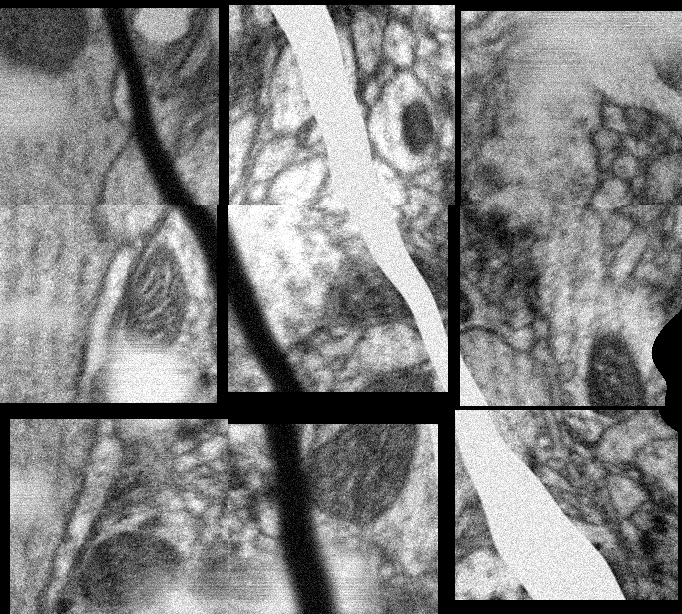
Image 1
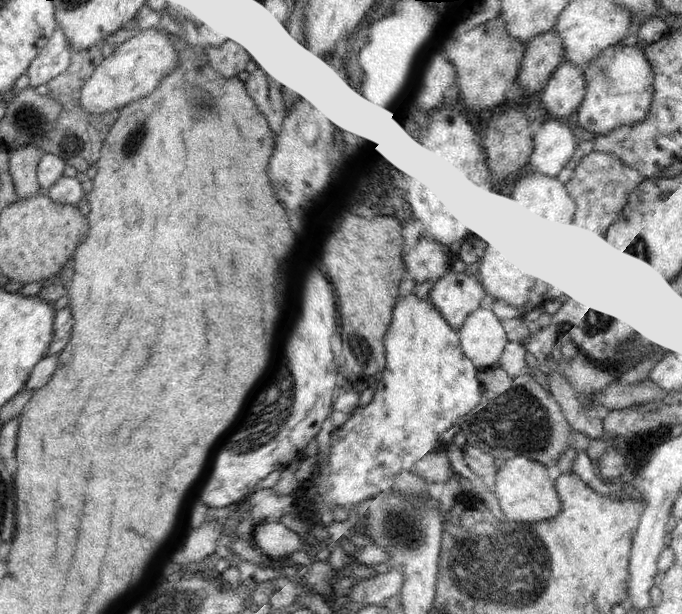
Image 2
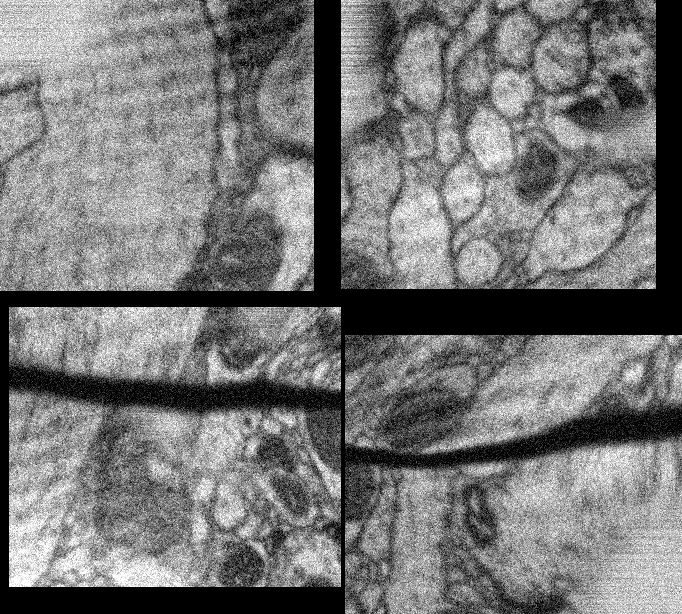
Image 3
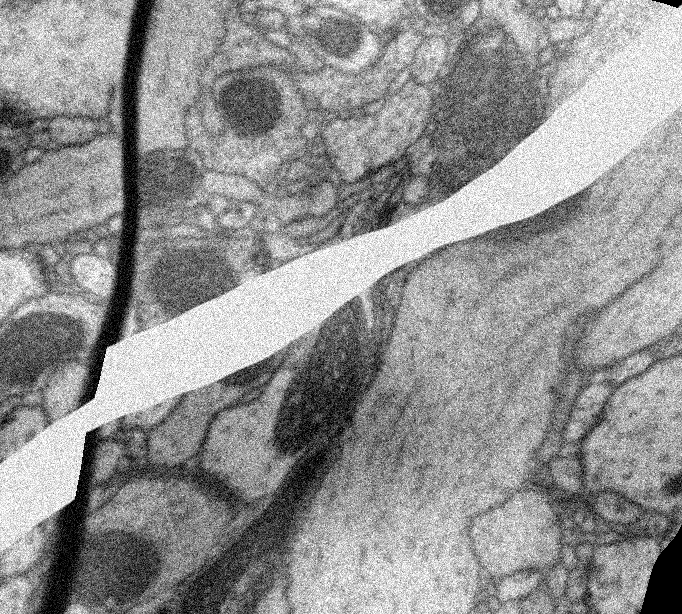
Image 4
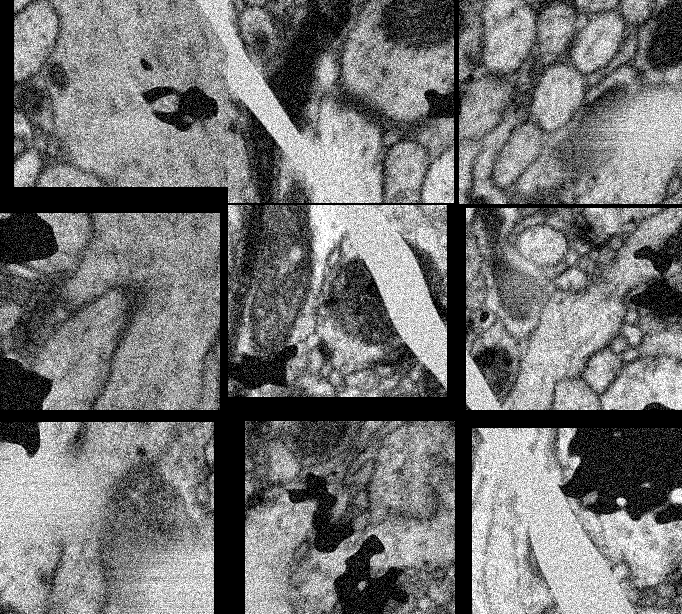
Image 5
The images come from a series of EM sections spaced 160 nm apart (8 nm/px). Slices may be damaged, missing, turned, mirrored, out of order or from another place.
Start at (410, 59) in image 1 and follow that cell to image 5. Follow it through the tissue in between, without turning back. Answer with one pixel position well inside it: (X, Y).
(597, 45)

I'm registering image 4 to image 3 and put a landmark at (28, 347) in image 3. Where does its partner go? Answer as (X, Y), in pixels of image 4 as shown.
(580, 363)

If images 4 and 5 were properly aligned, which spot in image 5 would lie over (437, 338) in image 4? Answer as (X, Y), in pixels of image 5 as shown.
(162, 372)

